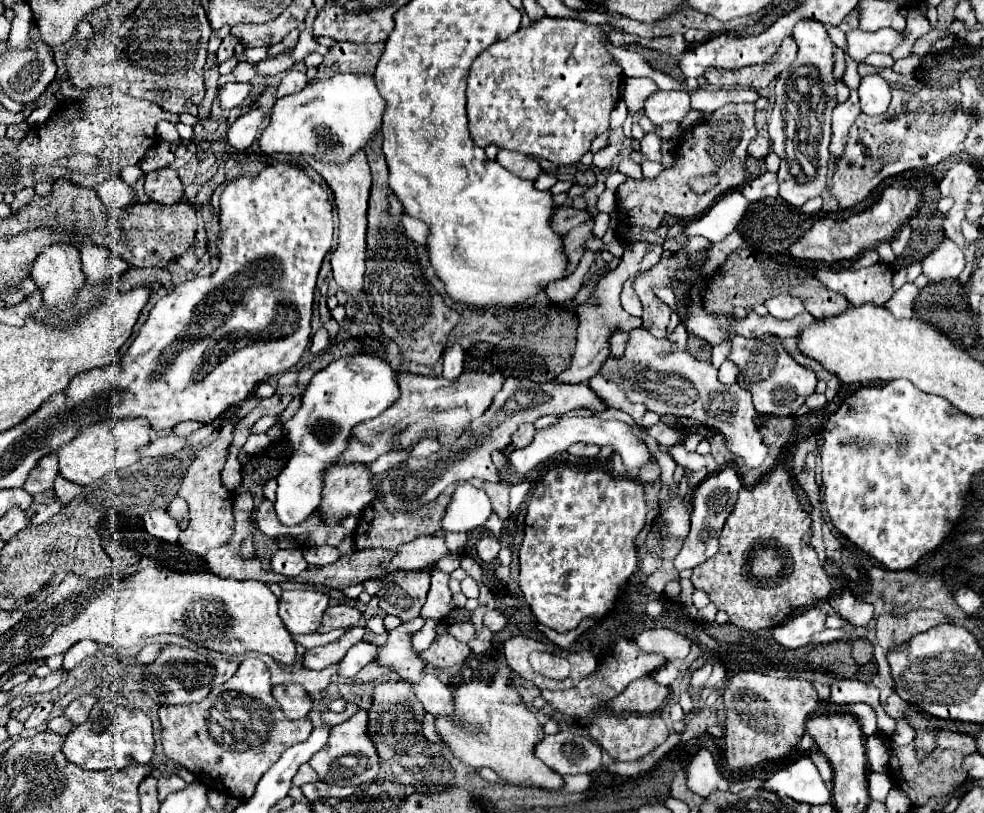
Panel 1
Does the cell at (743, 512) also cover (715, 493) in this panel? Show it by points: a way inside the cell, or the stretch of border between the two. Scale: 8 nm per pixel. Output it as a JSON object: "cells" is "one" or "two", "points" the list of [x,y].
{"cells":"two","points":[[693,569],[718,554],[720,548],[718,537],[734,508],[739,490],[744,487]]}

